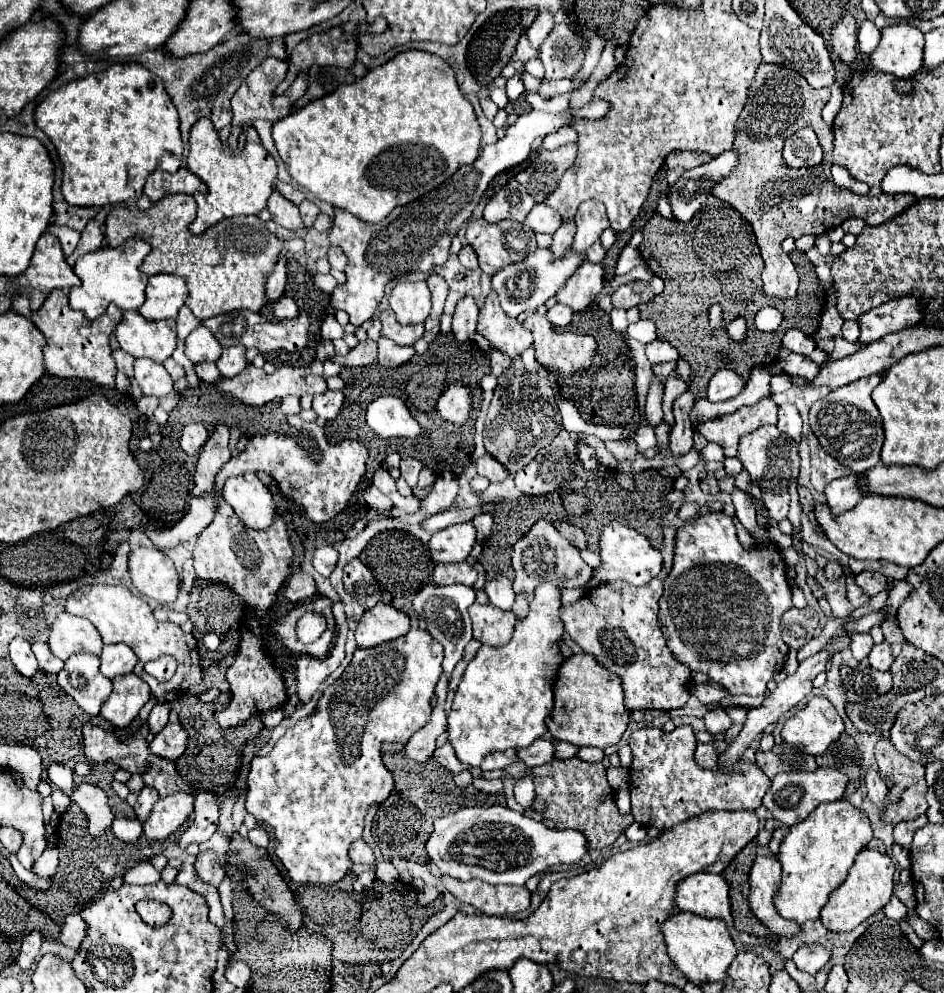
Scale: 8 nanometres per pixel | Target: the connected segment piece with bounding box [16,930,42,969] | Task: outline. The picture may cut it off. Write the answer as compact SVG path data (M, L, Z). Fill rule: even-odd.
M35 930L35 933L31 932L25 939L22 941L22 945L25 943L25 947L23 947L23 951L20 949L18 955L19 961L16 959L17 964L21 965L21 969L29 969L35 962L42 945L42 934Z

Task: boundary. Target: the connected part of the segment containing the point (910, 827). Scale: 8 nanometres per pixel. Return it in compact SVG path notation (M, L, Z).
M921 815L921 817L913 819L913 821L901 821L901 823L897 823L895 825L895 843L899 843L899 845L903 845L903 847L909 849L913 833L919 827L923 827L923 825L927 825L927 815Z

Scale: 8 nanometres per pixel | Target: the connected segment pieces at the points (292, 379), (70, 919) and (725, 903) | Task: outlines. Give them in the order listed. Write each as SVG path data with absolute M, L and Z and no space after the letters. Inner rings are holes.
M251 363L241 371L241 375L231 377L231 397L249 403L249 405L265 405L273 399L283 399L287 395L321 395L327 391L327 383L323 377L315 377L307 367L281 367L275 373L267 375L263 369L253 367Z
M67 915L59 939L63 941L63 945L67 945L71 949L79 949L81 941L85 941L85 937L87 937L87 929L89 929L89 925L83 921L81 915Z
M697 873L689 875L683 883L677 885L675 903L681 911L691 911L701 917L723 919L727 923L727 931L735 941L739 941L739 933L733 927L731 903L729 903L729 885L723 875L713 873Z

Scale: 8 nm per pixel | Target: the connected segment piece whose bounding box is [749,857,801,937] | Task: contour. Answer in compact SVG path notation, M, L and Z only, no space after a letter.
M757 857L751 875L751 893L749 893L749 907L755 917L777 937L795 937L801 933L801 925L781 919L775 909L777 891L781 887L781 863L771 857Z

